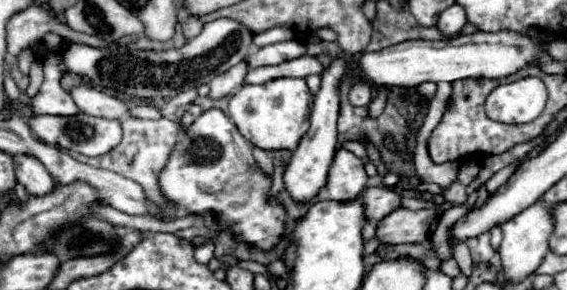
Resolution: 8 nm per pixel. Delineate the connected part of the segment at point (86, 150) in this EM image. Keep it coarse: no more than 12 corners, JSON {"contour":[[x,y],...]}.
{"contour":[[86,113],[32,115],[48,145],[98,157],[122,139],[120,121]]}

